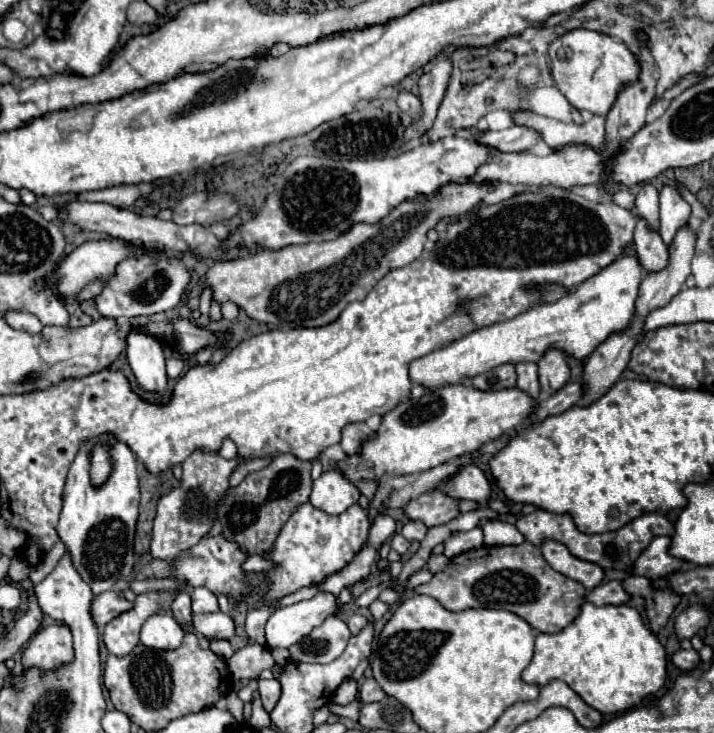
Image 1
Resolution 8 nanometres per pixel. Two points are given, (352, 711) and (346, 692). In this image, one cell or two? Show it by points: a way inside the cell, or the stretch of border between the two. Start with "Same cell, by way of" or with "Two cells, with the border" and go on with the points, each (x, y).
Two cells, with the border (331, 701), (334, 701), (337, 705), (347, 706), (348, 704), (351, 704), (355, 699), (358, 698)

